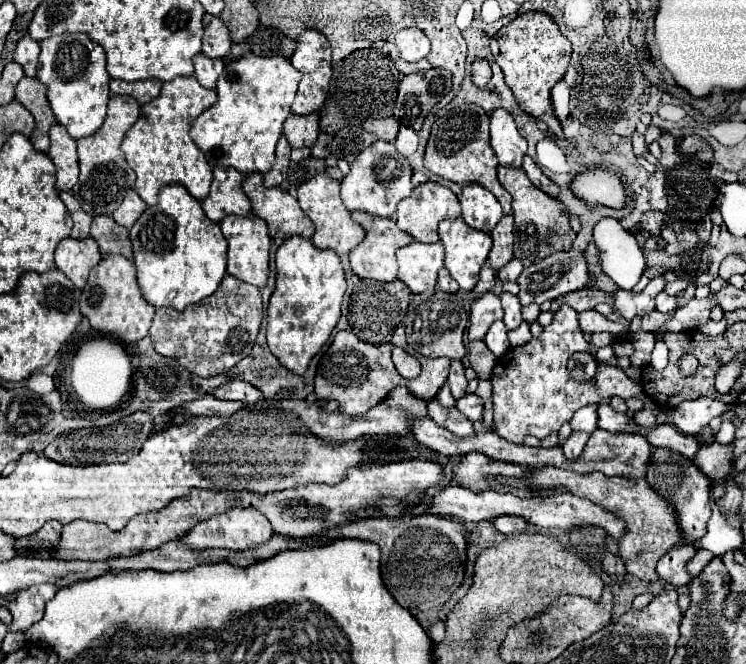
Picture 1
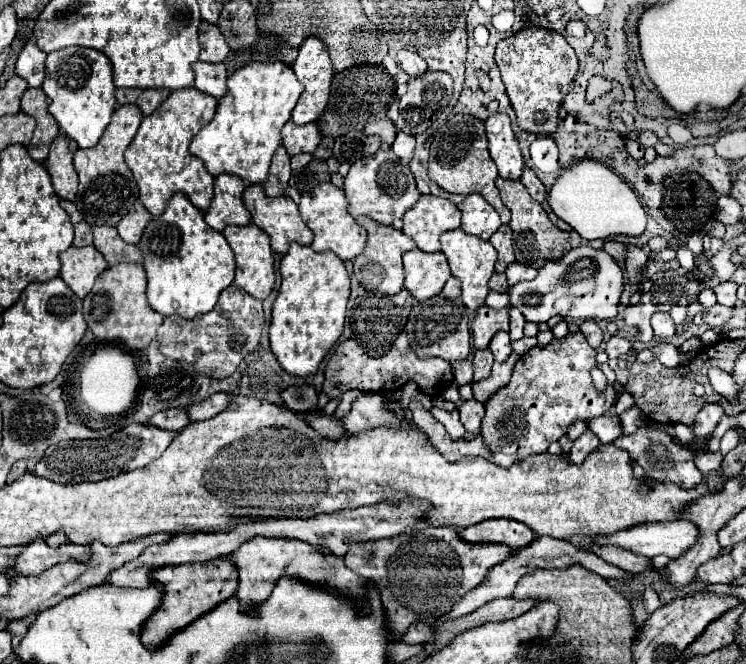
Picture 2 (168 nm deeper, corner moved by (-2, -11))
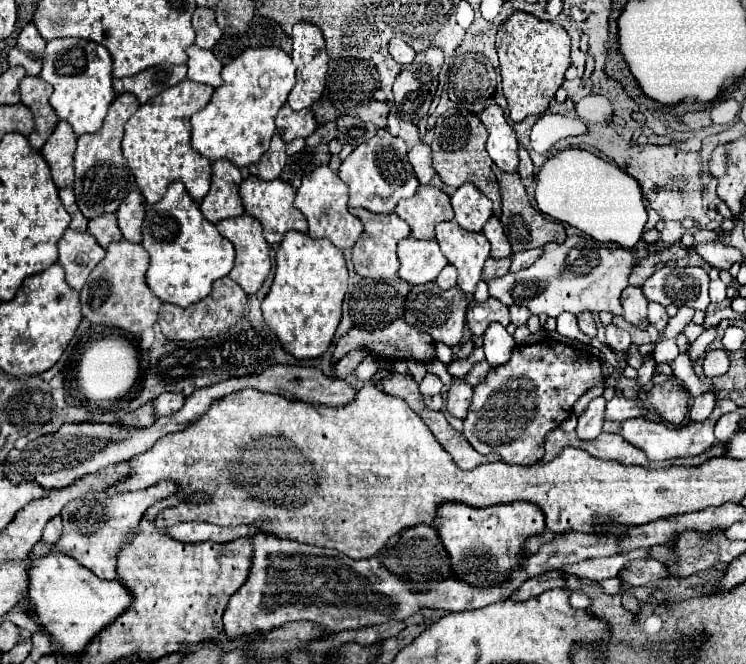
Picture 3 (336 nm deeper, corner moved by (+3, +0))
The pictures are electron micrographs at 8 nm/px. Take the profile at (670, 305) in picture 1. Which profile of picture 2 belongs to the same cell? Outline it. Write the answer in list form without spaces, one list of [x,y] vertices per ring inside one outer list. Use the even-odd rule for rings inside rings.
[[[655,312],[653,320],[651,320],[651,326],[653,326],[655,336],[671,338],[675,334],[675,324],[673,324],[673,320],[667,312]]]

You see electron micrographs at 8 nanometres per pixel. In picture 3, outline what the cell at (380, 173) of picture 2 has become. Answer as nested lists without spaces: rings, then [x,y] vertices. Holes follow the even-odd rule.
[[[384,133],[382,137],[376,135],[362,145],[358,145],[340,165],[340,179],[350,189],[350,207],[364,207],[372,213],[392,213],[396,203],[404,197],[412,197],[418,189],[418,179],[414,169],[408,161],[406,143],[400,137],[392,137]]]

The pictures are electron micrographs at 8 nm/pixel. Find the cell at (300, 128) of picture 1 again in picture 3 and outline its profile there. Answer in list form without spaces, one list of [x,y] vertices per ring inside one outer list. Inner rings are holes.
[[[284,105],[276,117],[276,129],[280,137],[284,137],[286,143],[298,139],[298,137],[310,137],[316,131],[318,123],[312,115],[312,109],[294,111],[288,105]]]

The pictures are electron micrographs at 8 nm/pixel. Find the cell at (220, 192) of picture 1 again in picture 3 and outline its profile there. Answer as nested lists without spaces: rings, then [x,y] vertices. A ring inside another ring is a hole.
[[[218,159],[212,165],[212,185],[208,195],[200,203],[200,209],[210,223],[218,223],[222,219],[244,213],[238,195],[242,181],[242,173],[236,165],[232,165],[232,161]]]

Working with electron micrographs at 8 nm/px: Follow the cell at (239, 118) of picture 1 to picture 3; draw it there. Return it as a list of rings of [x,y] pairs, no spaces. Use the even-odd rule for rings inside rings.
[[[248,47],[236,59],[222,67],[222,85],[214,89],[210,103],[192,117],[192,147],[206,159],[228,159],[238,167],[248,167],[268,151],[276,131],[274,119],[286,103],[296,81],[296,67],[278,47]]]

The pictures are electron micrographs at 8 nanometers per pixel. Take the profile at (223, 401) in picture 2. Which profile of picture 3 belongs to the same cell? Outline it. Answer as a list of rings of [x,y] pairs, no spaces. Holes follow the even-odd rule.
[[[160,393],[154,401],[152,401],[152,413],[154,417],[164,417],[164,415],[172,415],[180,409],[180,405],[184,405],[184,395],[182,393]]]

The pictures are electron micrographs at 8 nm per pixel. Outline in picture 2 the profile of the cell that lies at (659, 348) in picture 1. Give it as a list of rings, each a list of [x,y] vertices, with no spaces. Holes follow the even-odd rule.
[[[655,344],[653,356],[655,356],[661,364],[665,364],[665,366],[677,366],[677,364],[681,364],[679,350],[677,350],[673,344]]]

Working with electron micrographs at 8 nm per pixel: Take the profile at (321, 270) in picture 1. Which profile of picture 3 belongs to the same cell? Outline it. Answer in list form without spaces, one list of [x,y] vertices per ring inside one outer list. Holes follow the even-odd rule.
[[[288,231],[276,251],[276,273],[274,283],[266,299],[262,301],[262,313],[268,327],[278,335],[284,349],[298,359],[314,359],[328,351],[336,327],[342,317],[342,301],[348,289],[348,269],[342,251],[328,239],[312,239],[300,231]]]

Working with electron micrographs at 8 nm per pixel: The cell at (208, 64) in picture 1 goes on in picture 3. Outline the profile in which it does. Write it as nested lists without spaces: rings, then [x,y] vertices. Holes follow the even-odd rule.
[[[192,45],[186,49],[186,53],[190,57],[188,59],[188,79],[190,81],[206,83],[212,87],[218,87],[222,83],[222,79],[220,79],[222,63],[214,57],[212,51]]]

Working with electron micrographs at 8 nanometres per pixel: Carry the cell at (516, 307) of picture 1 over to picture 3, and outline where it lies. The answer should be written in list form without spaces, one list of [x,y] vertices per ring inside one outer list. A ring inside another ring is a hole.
[[[514,305],[514,307],[510,307],[510,317],[512,317],[512,323],[518,327],[518,325],[526,325],[526,321],[528,321],[528,317],[530,317],[532,313],[528,311],[528,309],[524,309],[524,307],[518,307],[518,305]]]

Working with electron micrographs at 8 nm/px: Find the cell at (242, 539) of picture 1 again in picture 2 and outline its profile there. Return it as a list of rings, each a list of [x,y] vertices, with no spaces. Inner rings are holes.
[[[255,536],[251,540],[245,540],[237,552],[231,554],[233,564],[239,572],[239,590],[237,596],[241,600],[241,608],[249,608],[251,604],[259,604],[267,600],[269,592],[273,590],[273,584],[281,576],[301,576],[303,580],[309,580],[313,584],[321,584],[325,588],[333,588],[337,594],[347,594],[353,598],[363,596],[363,588],[367,584],[365,578],[357,576],[353,570],[349,570],[341,556],[321,556],[317,550],[313,550],[309,544],[299,540],[287,540],[287,538],[265,538]]]

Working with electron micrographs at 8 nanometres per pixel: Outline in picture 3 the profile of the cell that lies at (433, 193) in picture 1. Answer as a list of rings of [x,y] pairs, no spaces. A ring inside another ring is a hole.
[[[420,185],[412,197],[396,205],[396,213],[410,225],[416,239],[434,239],[434,225],[454,217],[450,197],[434,185]]]

